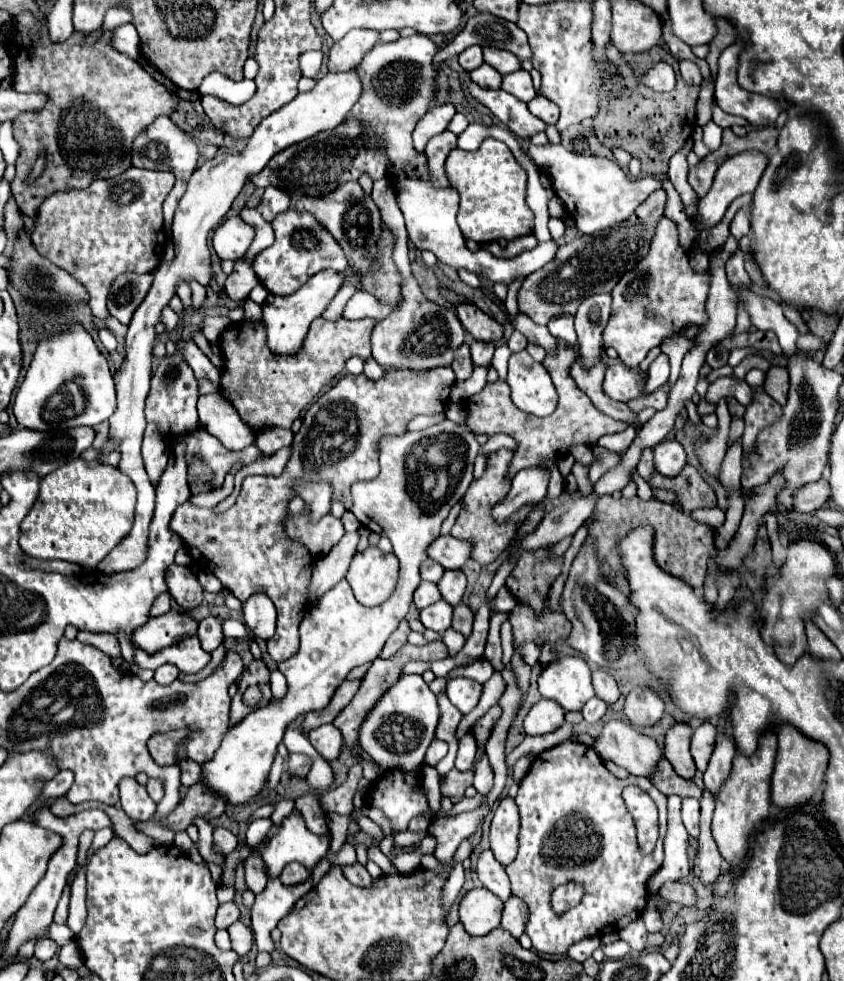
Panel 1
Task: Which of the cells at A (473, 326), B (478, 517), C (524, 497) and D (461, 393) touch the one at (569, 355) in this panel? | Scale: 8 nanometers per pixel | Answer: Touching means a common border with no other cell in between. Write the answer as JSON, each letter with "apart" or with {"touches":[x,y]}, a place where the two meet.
{"A":"apart","B":{"touches":[509,464]},"C":{"touches":[538,465]},"D":{"touches":[474,394]}}

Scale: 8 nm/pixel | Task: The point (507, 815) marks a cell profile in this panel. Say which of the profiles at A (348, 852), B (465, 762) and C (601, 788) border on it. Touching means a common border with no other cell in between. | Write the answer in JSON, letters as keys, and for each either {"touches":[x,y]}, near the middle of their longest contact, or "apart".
{"A":"apart","B":"apart","C":{"touches":[518,833]}}

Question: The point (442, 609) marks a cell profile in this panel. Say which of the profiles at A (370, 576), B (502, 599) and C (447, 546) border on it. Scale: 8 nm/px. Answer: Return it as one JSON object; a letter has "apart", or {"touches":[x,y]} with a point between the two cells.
{"A":"apart","B":"apart","C":"apart"}

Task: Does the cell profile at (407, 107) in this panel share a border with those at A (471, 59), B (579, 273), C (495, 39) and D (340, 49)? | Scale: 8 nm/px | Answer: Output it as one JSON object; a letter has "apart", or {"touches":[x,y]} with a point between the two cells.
{"A":"apart","B":{"touches":[545,264]},"C":{"touches":[432,61]},"D":{"touches":[365,54]}}

